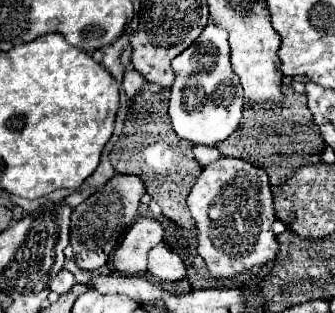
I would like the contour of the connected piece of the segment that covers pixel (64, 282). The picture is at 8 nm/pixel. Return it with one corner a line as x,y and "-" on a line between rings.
61,270
55,276
55,280
51,282
51,290
57,292
57,294
65,294
65,292
69,292
73,288
73,284
75,284
75,276
69,270

